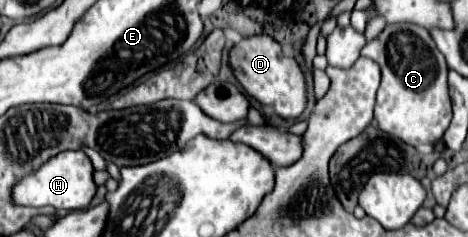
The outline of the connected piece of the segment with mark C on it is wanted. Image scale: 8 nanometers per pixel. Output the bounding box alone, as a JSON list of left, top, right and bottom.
[360,22,452,146]

